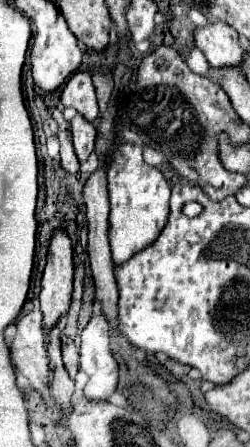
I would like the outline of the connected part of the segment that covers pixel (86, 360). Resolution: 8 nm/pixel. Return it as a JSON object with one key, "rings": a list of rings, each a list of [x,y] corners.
{"rings":[[[96,312],[80,334],[80,368],[88,374],[86,398],[106,400],[118,384],[118,364],[108,348],[110,322]]]}

